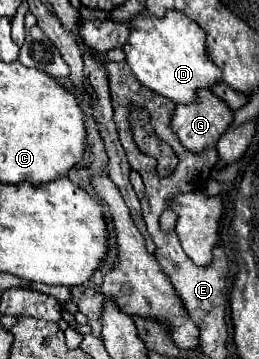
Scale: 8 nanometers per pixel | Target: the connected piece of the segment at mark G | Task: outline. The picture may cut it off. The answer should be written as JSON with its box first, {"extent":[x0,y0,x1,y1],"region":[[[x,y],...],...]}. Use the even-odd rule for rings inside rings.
{"extent":[171,91,233,153],"region":[[[199,91],[199,101],[177,105],[171,127],[187,151],[201,153],[217,141],[233,121],[233,111],[211,91]]]}

